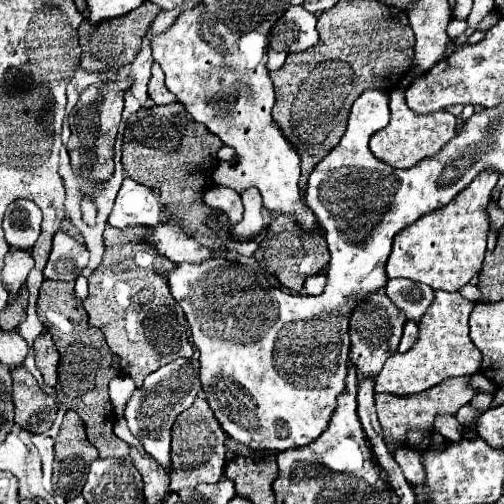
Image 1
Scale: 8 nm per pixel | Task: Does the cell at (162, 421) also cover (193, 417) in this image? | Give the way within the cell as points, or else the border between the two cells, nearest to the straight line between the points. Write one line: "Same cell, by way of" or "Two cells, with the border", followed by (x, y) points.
Two cells, with the border (168, 471), (171, 462), (170, 444), (174, 422), (182, 412), (185, 412), (192, 406), (197, 397)

